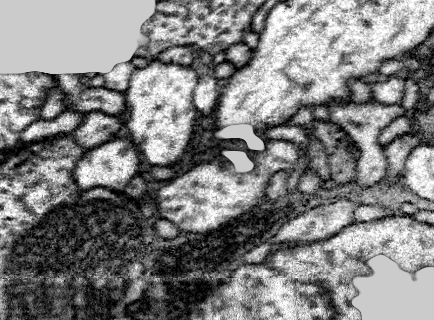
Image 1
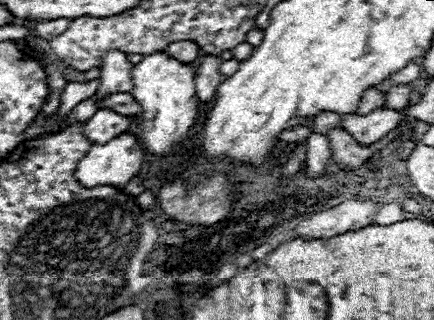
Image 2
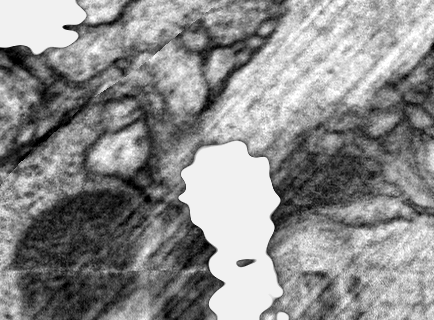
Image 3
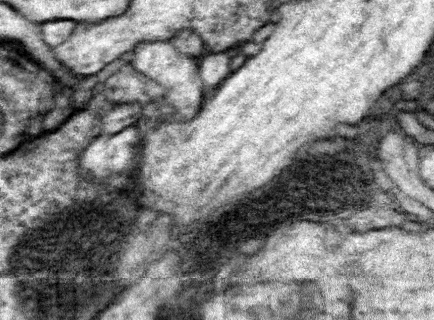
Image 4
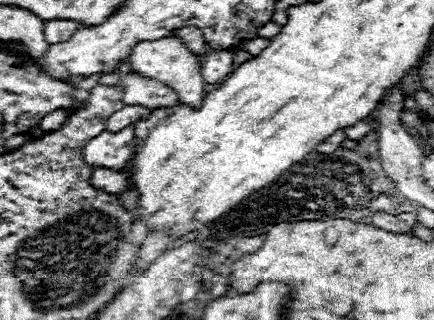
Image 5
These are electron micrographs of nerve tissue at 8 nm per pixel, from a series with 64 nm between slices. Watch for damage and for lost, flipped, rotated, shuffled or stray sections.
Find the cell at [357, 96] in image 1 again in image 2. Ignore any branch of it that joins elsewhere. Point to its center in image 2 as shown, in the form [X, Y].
[373, 99]

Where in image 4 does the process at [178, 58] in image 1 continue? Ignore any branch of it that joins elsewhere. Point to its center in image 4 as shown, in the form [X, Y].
[190, 44]

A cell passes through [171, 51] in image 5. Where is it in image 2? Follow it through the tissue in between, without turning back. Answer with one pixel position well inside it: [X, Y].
[166, 88]

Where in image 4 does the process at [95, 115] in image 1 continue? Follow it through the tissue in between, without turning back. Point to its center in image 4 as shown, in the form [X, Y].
[126, 115]

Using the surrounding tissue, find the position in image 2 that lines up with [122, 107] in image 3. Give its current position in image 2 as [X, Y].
[114, 114]

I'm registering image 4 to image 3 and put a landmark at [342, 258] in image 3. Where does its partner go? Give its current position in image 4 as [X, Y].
[334, 265]

